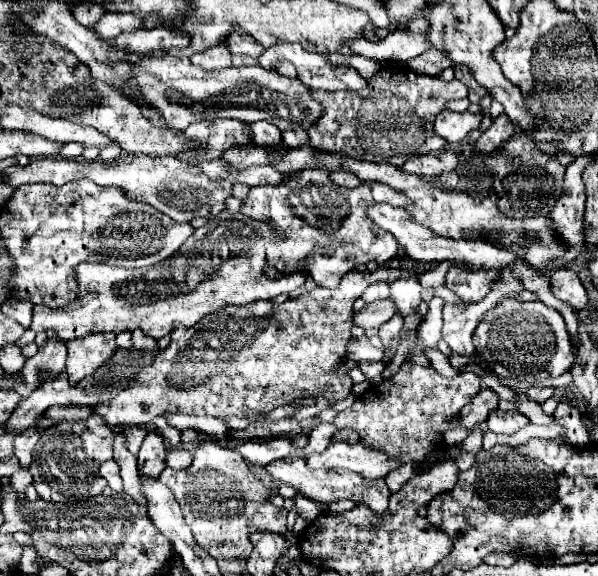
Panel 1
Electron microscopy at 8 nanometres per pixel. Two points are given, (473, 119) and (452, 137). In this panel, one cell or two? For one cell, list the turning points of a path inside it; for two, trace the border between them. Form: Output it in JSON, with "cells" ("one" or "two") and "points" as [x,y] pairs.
{"cells":"one","points":[[462,127]]}

